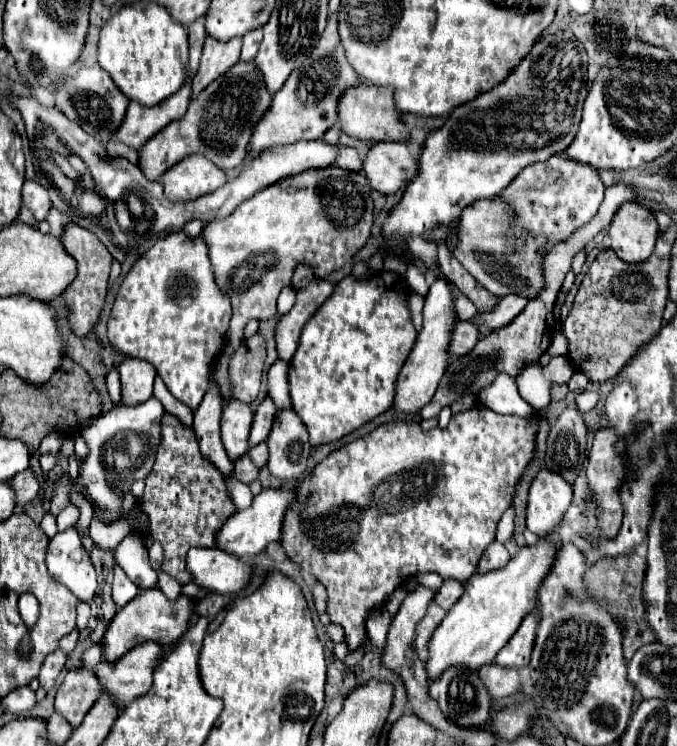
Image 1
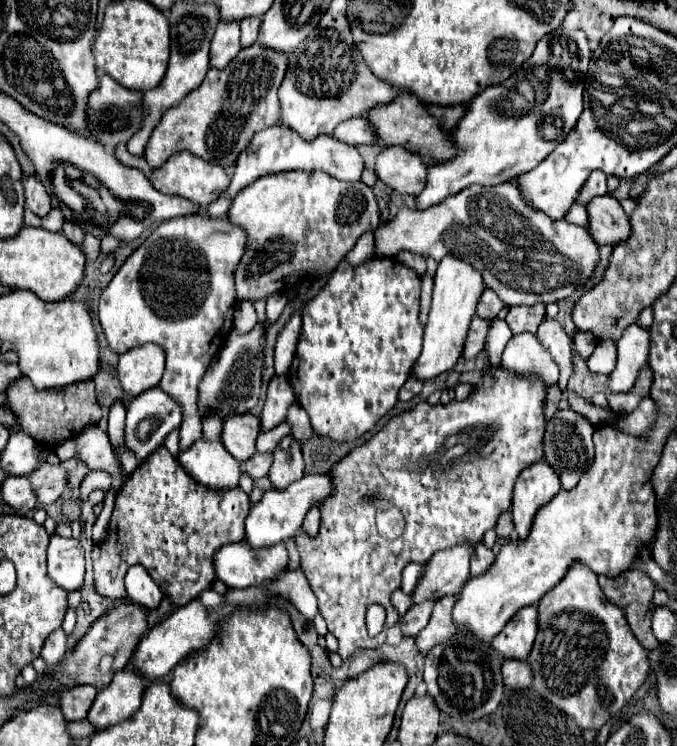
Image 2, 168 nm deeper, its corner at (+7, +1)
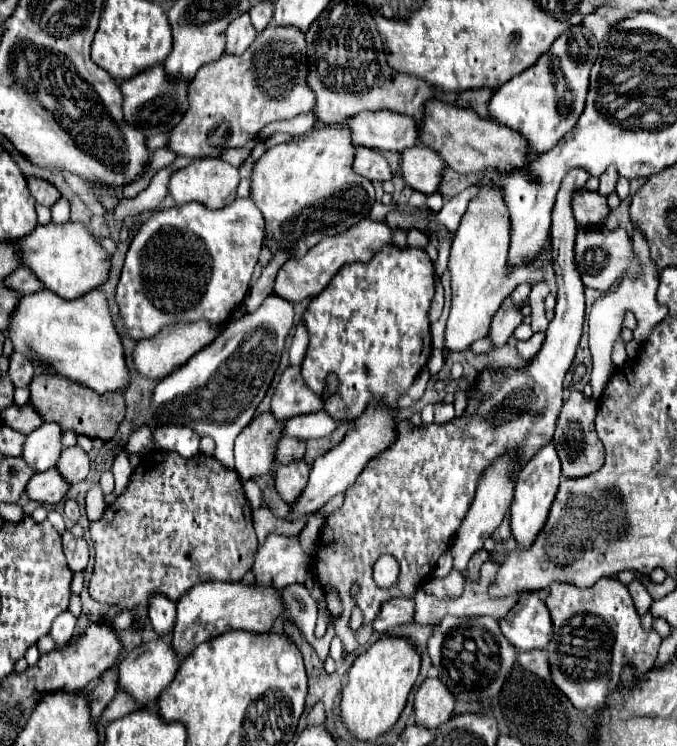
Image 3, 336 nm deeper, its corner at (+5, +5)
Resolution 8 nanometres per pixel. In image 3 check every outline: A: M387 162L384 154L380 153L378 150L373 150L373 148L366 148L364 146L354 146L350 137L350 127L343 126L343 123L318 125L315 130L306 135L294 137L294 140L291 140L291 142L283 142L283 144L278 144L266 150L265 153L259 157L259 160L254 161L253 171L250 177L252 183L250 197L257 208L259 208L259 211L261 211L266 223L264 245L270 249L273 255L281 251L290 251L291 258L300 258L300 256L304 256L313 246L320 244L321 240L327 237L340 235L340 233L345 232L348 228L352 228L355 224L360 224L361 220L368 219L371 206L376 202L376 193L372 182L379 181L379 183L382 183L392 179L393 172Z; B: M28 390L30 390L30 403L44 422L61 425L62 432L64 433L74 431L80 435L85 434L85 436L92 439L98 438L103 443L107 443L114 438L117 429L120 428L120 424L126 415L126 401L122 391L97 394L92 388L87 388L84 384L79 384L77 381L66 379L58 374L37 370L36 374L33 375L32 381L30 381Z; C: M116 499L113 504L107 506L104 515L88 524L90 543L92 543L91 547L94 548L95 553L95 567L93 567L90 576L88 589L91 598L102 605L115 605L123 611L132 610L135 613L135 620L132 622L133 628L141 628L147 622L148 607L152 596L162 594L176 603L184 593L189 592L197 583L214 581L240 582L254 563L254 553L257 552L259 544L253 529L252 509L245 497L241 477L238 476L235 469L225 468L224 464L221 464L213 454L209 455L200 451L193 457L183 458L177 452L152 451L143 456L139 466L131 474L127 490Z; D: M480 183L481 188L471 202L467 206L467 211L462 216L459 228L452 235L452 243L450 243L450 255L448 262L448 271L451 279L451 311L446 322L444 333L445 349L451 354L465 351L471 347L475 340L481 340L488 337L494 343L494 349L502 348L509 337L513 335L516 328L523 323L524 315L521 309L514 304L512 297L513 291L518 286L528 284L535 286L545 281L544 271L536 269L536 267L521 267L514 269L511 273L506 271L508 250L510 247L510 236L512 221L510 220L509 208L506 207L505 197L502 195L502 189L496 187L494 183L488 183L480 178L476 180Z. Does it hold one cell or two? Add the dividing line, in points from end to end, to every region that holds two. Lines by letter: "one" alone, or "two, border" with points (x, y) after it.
A: two, border (356, 147), (353, 155), (352, 169), (372, 181)
B: one
C: one
D: two, border (509, 297), (500, 304), (493, 314), (488, 336)

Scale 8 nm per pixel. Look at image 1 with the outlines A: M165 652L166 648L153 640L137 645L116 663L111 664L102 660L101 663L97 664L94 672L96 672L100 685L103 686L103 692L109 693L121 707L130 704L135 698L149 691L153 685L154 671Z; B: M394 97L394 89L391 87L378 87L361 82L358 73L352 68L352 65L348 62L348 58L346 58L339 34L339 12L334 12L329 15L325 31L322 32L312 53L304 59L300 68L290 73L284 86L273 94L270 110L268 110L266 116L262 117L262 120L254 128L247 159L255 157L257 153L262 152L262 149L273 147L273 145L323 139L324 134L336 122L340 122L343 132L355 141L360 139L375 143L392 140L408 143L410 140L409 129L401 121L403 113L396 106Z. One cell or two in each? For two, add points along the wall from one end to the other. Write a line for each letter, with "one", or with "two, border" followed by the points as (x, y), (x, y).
A: one
B: two, border (361, 84), (350, 87), (338, 100), (337, 121)

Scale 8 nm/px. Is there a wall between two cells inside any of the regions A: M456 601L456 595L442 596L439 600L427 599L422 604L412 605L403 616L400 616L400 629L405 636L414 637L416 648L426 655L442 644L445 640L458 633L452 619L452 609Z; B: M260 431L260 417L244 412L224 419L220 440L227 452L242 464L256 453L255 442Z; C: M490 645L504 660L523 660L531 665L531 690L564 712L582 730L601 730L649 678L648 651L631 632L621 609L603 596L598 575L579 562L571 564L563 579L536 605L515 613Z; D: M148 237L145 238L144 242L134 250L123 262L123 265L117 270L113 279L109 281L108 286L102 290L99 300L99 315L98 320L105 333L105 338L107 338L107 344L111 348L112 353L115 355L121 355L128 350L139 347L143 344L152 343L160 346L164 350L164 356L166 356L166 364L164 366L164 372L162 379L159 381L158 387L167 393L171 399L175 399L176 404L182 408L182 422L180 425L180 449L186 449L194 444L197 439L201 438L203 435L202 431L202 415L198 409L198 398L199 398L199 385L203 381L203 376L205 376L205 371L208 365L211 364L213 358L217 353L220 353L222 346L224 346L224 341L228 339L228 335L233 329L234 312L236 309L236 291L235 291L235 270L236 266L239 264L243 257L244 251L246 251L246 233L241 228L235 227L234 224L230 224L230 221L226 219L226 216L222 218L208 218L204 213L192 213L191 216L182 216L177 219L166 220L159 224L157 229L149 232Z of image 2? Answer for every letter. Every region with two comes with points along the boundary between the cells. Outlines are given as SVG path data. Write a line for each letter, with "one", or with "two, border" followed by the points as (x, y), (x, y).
A: two, border (436, 601), (433, 604), (428, 622), (414, 637)
B: one
C: two, border (536, 605), (536, 634), (526, 660)
D: one

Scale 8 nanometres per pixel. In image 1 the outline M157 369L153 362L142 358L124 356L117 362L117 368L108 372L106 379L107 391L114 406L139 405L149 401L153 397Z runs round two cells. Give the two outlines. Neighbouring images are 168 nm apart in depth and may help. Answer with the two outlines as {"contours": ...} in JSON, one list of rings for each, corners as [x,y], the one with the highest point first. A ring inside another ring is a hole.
{"contours":[[[[124,356],[117,362],[124,405],[139,405],[153,397],[157,369],[153,362]]],[[[113,368],[108,372],[106,379],[107,391],[114,406],[122,404],[121,399],[121,382],[117,368]]]]}

